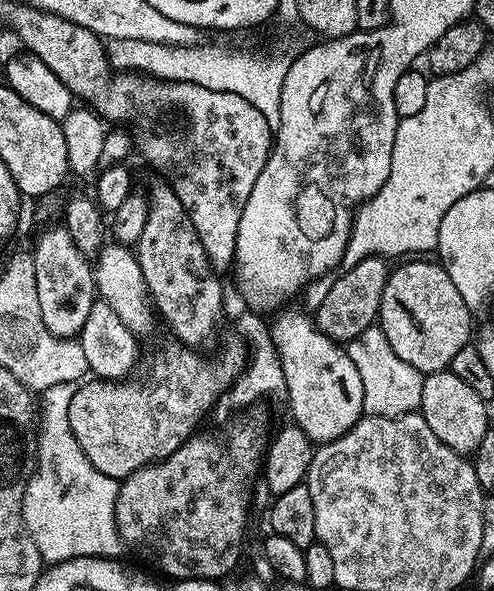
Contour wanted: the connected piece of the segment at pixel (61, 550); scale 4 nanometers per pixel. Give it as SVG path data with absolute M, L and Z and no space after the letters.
M66 383L41 392L40 418L36 423L38 461L22 498L24 525L32 541L36 541L36 549L40 549L40 557L46 565L80 557L112 559L124 551L116 525L119 480L100 473L100 469L84 457L84 449L80 449L76 437L72 437L72 425L68 425L68 405L75 390L75 384Z

